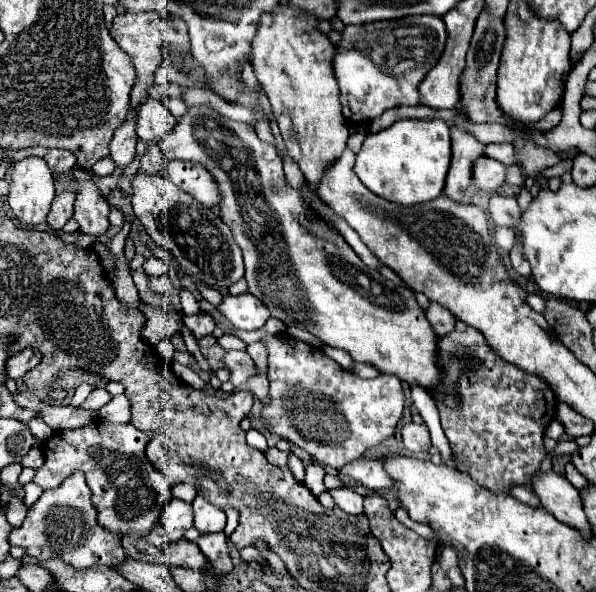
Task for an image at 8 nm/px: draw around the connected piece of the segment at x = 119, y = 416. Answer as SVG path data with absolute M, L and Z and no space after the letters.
M126 395L112 397L100 411L98 417L108 423L130 423L130 403Z

